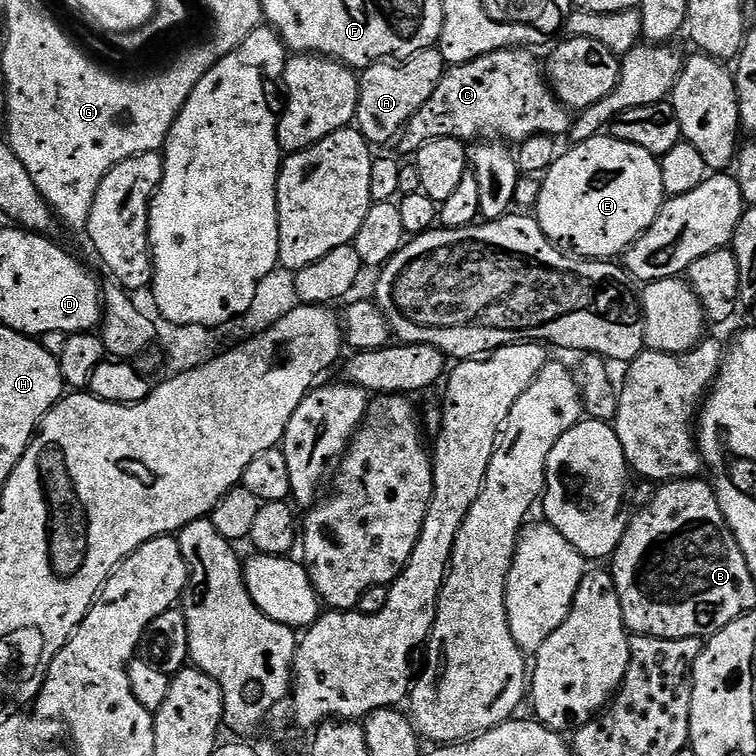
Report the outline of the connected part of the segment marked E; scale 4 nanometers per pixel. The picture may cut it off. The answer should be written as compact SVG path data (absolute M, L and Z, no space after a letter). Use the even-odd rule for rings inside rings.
M601 134L581 144L572 144L569 152L561 151L543 173L540 193L534 209L536 220L546 238L562 251L589 260L611 261L623 257L629 246L658 218L665 202L662 170L657 157L642 146L622 142L610 134Z

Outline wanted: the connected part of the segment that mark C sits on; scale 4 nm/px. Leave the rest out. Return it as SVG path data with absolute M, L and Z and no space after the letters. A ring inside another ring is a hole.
M524 46L500 48L469 64L449 67L438 82L434 94L430 94L426 106L422 106L422 110L418 110L418 114L414 114L414 118L410 118L410 122L404 125L404 130L398 137L401 150L414 154L434 138L454 138L465 142L495 141L499 138L509 145L519 146L525 140L535 140L538 136L560 138L563 132L565 135L571 129L573 117L552 91L545 65L541 61L539 64L532 52L535 51Z

